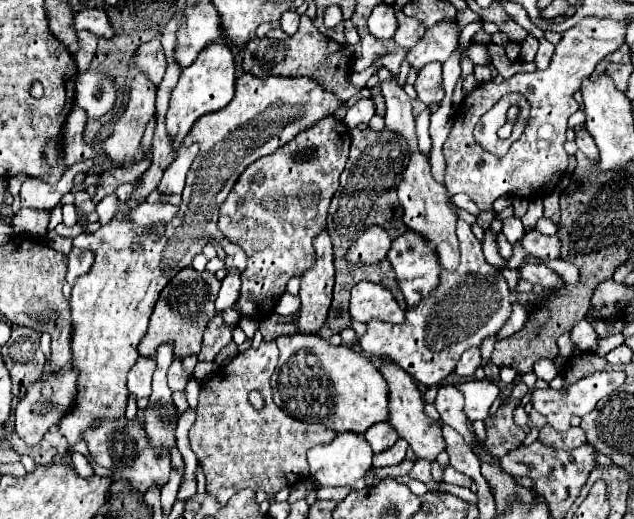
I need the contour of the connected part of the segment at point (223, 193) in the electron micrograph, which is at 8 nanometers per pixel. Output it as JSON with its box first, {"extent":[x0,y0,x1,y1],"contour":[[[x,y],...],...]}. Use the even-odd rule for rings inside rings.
{"extent":[59,73,345,447],"contour":[[[251,73],[243,75],[235,85],[233,101],[227,107],[223,107],[221,111],[207,113],[201,119],[197,119],[197,123],[191,127],[189,135],[183,139],[185,147],[197,143],[199,153],[197,153],[197,157],[195,157],[195,161],[187,173],[187,183],[185,183],[185,189],[181,193],[183,199],[179,203],[179,213],[169,223],[165,223],[163,235],[151,235],[147,231],[143,231],[139,235],[135,229],[135,223],[129,219],[129,213],[139,203],[143,203],[149,193],[153,193],[157,189],[157,183],[161,183],[161,175],[163,175],[165,167],[169,167],[169,163],[173,161],[173,155],[177,155],[177,151],[173,151],[173,143],[165,131],[165,117],[161,113],[157,115],[157,129],[155,129],[155,137],[153,137],[153,163],[143,173],[141,183],[135,187],[131,199],[117,207],[117,213],[109,225],[103,225],[95,233],[81,233],[79,237],[73,239],[73,246],[80,249],[91,249],[95,253],[95,263],[89,269],[89,273],[85,273],[83,277],[79,277],[75,281],[73,293],[71,293],[71,319],[73,319],[73,341],[71,341],[73,359],[71,359],[71,365],[79,371],[79,377],[77,377],[79,393],[77,393],[75,407],[59,421],[59,431],[67,437],[69,447],[75,441],[79,441],[83,431],[87,427],[95,425],[99,419],[103,419],[103,417],[117,419],[117,417],[125,415],[125,405],[127,405],[127,397],[129,397],[125,379],[127,379],[129,369],[139,359],[137,345],[139,345],[141,337],[147,333],[149,317],[151,317],[153,307],[159,299],[159,293],[171,281],[173,275],[177,275],[183,267],[191,265],[193,257],[199,253],[199,249],[203,249],[203,245],[207,243],[209,237],[217,237],[219,241],[223,239],[219,229],[217,229],[219,207],[227,199],[233,185],[237,183],[241,171],[245,171],[245,167],[249,167],[257,159],[277,151],[277,147],[283,147],[285,143],[293,141],[301,131],[309,129],[313,123],[333,115],[341,105],[345,105],[345,103],[339,101],[331,91],[325,91],[323,87],[319,87],[319,83],[315,79],[309,79],[309,77],[265,77],[265,79],[259,79]]]}

